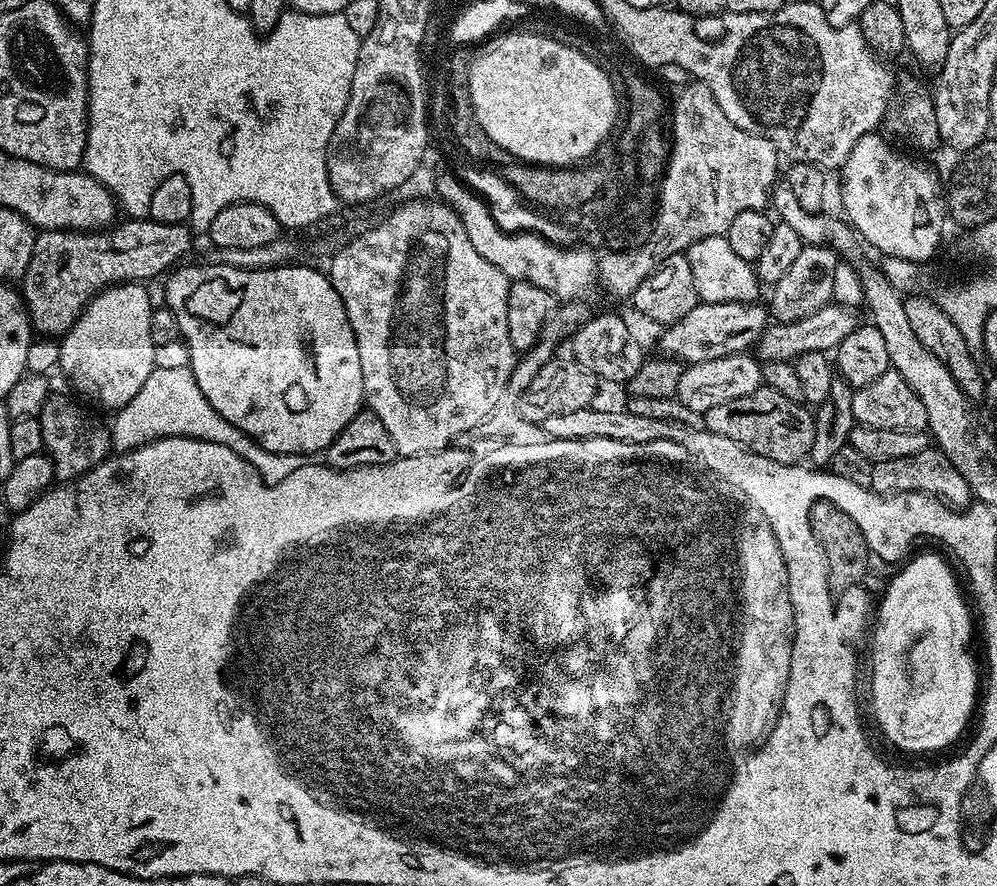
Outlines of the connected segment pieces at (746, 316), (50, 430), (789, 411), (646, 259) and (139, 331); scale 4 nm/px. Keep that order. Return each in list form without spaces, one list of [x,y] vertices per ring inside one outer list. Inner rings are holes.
[[[697,302],[694,310],[678,322],[667,325],[660,336],[659,351],[687,366],[698,362],[710,362],[710,358],[726,358],[747,353],[770,323],[770,313],[763,303],[753,302]]]
[[[49,395],[38,419],[42,426],[44,452],[52,461],[57,481],[67,482],[84,476],[91,468],[108,459],[113,451],[111,431],[64,396]]]
[[[761,386],[754,394],[746,394],[742,398],[734,398],[730,402],[721,402],[719,406],[710,406],[704,413],[704,428],[714,434],[722,434],[722,438],[730,438],[730,442],[747,448],[749,453],[760,456],[773,464],[799,464],[807,457],[814,442],[813,413],[803,403],[786,398],[786,394],[778,394],[778,390]]]
[[[701,80],[688,82],[677,94],[670,116],[671,112],[670,155],[658,185],[658,215],[648,240],[623,252],[609,251],[598,260],[599,283],[612,296],[631,298],[663,260],[687,253],[690,245],[702,238],[725,235],[742,210],[763,209],[778,180],[776,167],[781,157],[776,145],[758,134],[738,130],[714,102],[710,86]]]
[[[143,283],[113,284],[98,293],[84,307],[84,313],[74,322],[72,329],[64,333],[60,340],[59,371],[85,396],[104,408],[115,410],[126,406],[138,390],[146,383],[146,378],[156,369],[156,344],[150,338],[150,318],[154,311],[154,303],[148,297]]]

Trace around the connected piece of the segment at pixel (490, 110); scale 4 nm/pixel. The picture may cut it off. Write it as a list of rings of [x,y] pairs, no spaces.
[[[535,30],[512,32],[502,37],[489,52],[476,56],[471,61],[469,86],[474,114],[482,130],[520,162],[551,166],[555,161],[583,156],[604,136],[612,122],[612,91],[604,76],[587,62],[587,55],[568,42],[561,47],[548,40],[539,40]]]

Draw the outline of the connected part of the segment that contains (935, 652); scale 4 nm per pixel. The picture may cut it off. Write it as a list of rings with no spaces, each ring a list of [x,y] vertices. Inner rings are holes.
[[[939,553],[923,555],[916,558],[914,562],[905,564],[900,569],[900,573],[895,576],[893,585],[889,587],[888,597],[881,602],[877,608],[879,631],[876,633],[875,641],[872,642],[872,658],[868,661],[870,668],[870,700],[872,702],[872,712],[883,736],[896,748],[904,752],[914,754],[926,754],[936,752],[954,743],[963,732],[968,718],[974,710],[976,694],[978,692],[978,670],[973,654],[968,650],[972,642],[972,615],[971,607],[968,606],[962,596],[962,592],[956,582],[956,578],[951,568]]]

